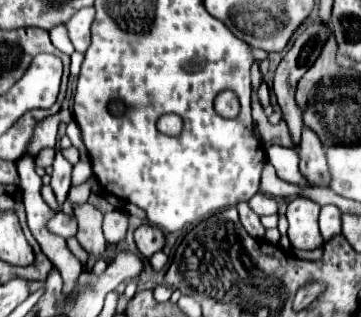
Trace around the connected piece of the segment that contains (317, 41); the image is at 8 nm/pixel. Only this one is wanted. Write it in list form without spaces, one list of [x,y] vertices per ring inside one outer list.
[[[318,21],[308,23],[308,25],[304,27],[304,31],[298,35],[298,39],[294,41],[292,49],[290,49],[290,51],[284,55],[284,59],[280,61],[280,65],[278,65],[278,69],[276,69],[276,75],[274,75],[274,85],[272,85],[272,89],[274,89],[274,95],[276,95],[278,105],[280,105],[280,109],[282,109],[282,119],[288,123],[288,129],[290,129],[290,137],[292,137],[294,147],[300,145],[300,131],[302,131],[302,111],[298,109],[298,103],[296,103],[296,99],[294,99],[296,85],[298,85],[300,77],[302,77],[302,75],[310,69],[310,65],[316,61],[316,57],[318,57],[318,53],[322,51],[326,39],[328,39],[328,27],[326,27],[326,25],[322,25],[322,23],[318,23]]]

